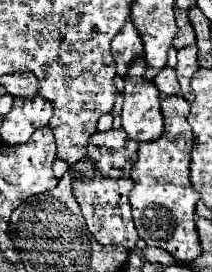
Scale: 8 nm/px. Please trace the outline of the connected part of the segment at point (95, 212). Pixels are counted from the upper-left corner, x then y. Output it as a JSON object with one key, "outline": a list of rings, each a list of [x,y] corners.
{"outline":[[[85,157],[69,167],[73,175],[73,195],[83,211],[87,229],[93,233],[93,237],[101,245],[123,245],[127,249],[135,249],[135,243],[139,239],[133,217],[131,217],[131,207],[127,193],[133,189],[133,181],[129,179],[107,179],[107,177],[97,177],[97,167],[93,159]]]}

